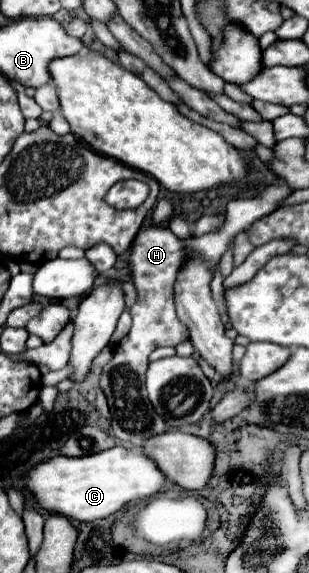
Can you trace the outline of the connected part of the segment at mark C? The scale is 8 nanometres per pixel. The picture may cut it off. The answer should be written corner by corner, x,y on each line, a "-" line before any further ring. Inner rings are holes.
112,447
108,451
86,457
52,457
26,475
26,489
36,501
50,513
60,513
76,521
104,519
120,511
124,505
132,505
150,499
158,491
166,489
168,479
160,473
158,465
142,451
124,447

